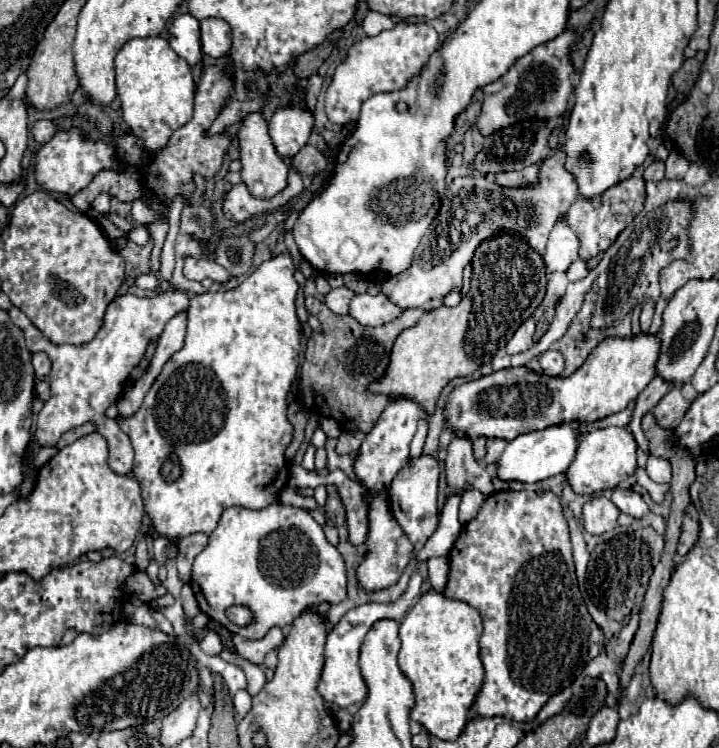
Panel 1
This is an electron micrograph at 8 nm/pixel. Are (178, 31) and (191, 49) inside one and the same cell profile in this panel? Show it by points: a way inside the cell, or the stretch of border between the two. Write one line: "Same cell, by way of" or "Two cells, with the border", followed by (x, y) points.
Same cell, by way of (186, 39)

